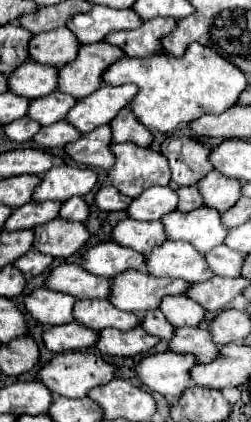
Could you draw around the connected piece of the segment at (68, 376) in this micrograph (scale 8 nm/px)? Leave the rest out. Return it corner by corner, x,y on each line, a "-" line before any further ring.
93,352
57,354
39,372
39,380
57,396
85,398
95,386
115,378
115,366

